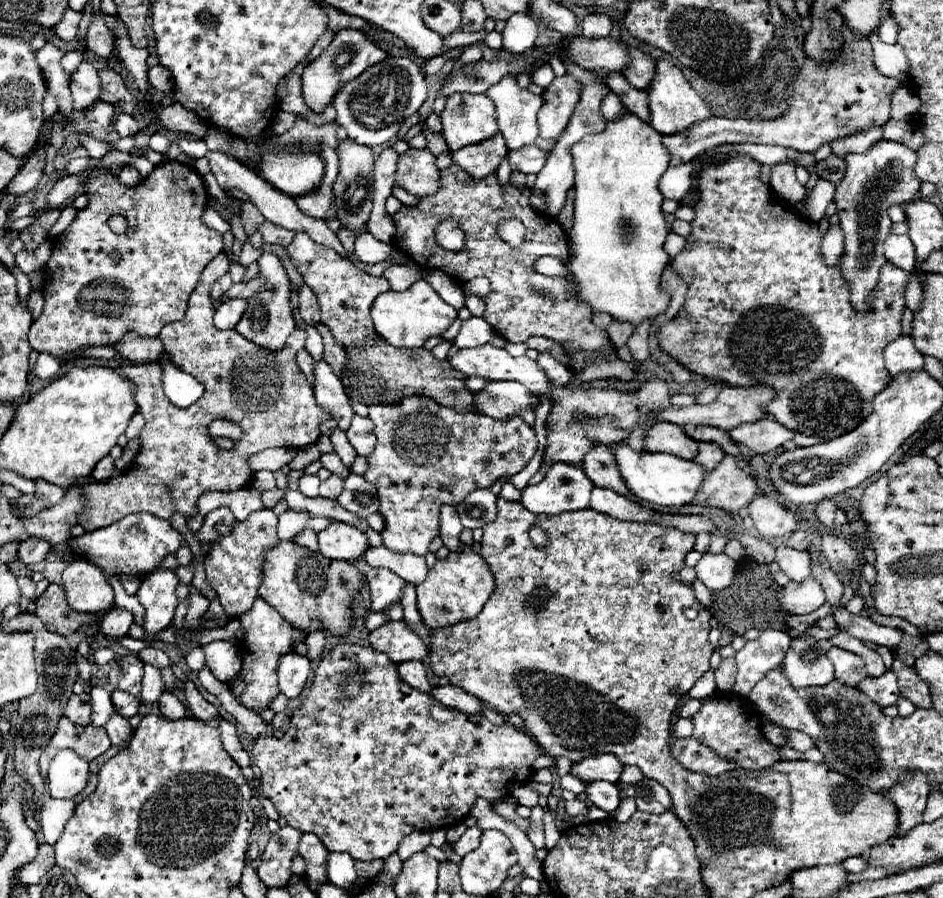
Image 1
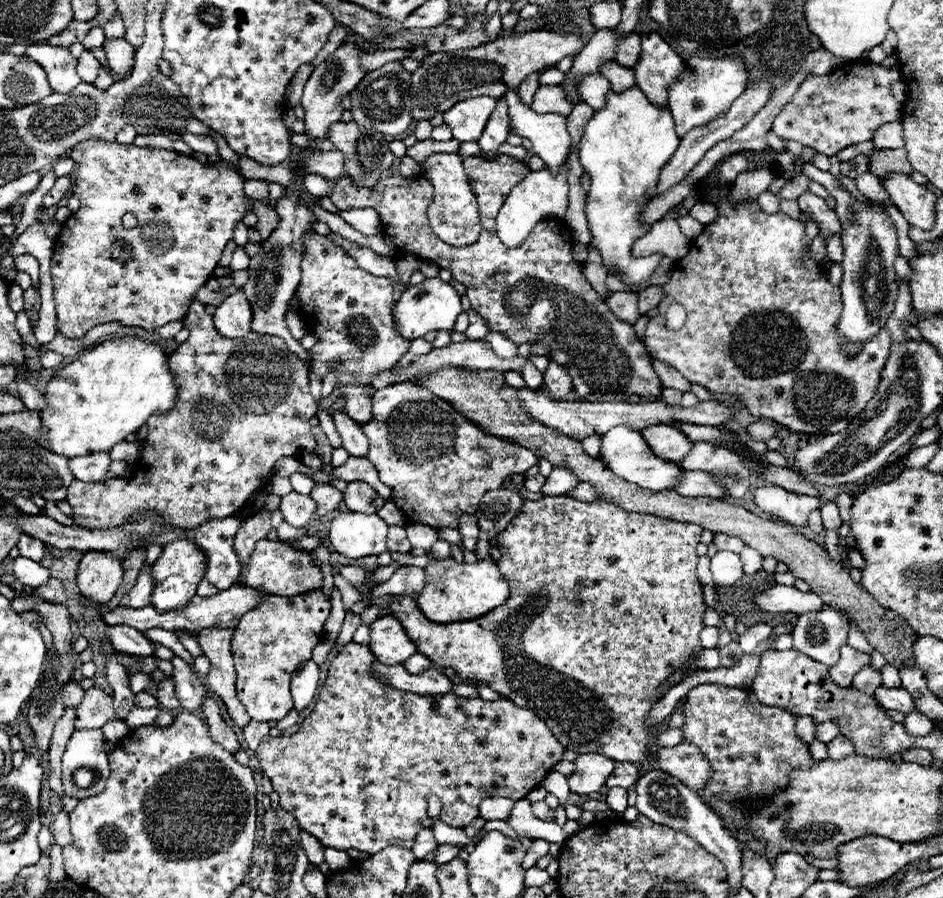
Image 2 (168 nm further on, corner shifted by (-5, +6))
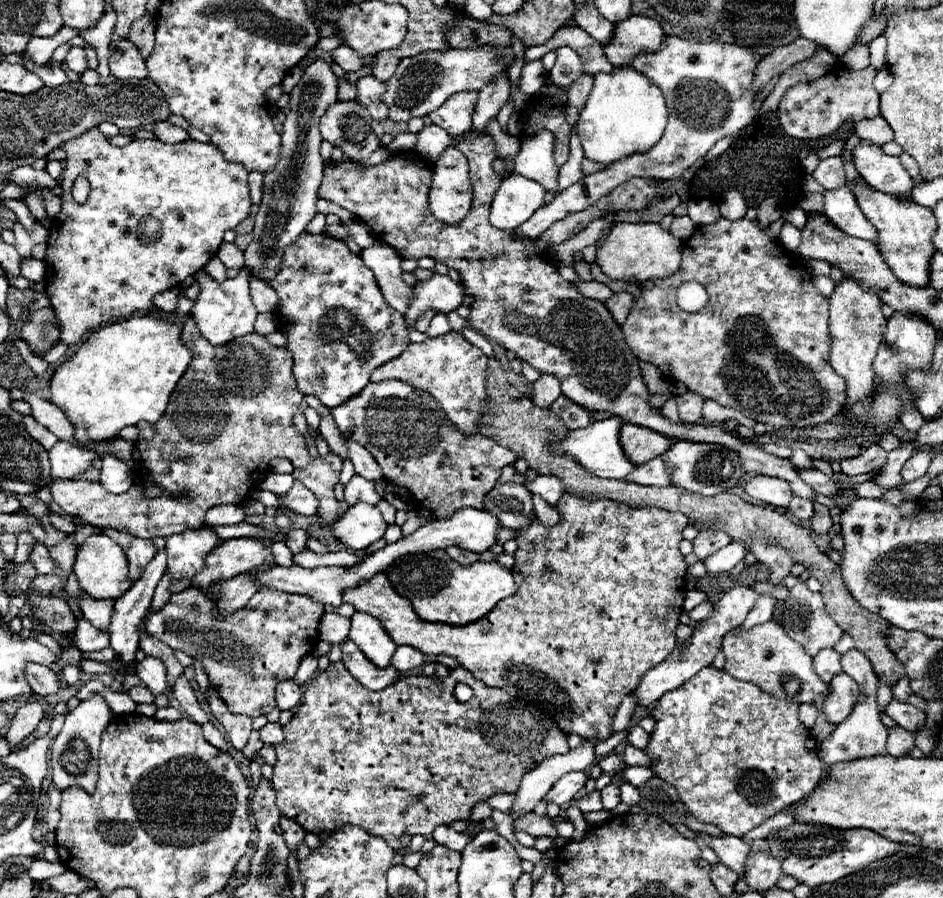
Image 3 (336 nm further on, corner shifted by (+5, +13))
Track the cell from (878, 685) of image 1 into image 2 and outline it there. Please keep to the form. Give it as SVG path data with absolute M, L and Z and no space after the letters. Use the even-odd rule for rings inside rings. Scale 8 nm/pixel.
M878 687L876 689L876 699L878 703L888 711L888 709L894 709L894 711L900 711L904 715L916 711L916 705L912 703L912 697L908 695L908 691L904 689L888 689L888 687Z

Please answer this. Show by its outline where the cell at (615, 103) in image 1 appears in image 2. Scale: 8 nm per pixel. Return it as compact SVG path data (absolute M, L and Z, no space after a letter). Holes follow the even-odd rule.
M592 73L592 75L584 75L584 79L580 79L580 87L576 81L576 91L578 91L580 99L584 103L588 103L592 109L600 109L606 105L606 93L610 91L610 83L600 73Z

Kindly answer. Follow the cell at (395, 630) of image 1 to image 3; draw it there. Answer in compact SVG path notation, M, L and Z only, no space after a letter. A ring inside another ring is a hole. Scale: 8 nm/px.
M356 612L352 616L352 628L348 638L354 640L358 648L364 652L364 656L378 668L386 668L396 650L394 640L388 636L382 624L366 612Z

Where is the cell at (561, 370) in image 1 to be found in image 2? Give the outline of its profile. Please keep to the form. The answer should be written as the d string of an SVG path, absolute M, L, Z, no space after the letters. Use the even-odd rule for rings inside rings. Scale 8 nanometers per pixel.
M550 361L550 367L544 375L544 389L548 391L548 395L552 399L560 401L572 391L572 377L568 375L568 371L562 365Z

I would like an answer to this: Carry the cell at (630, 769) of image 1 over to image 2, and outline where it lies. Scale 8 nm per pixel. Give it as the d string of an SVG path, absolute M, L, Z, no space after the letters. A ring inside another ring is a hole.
M616 763L612 775L608 777L606 785L608 787L624 787L624 789L630 789L636 785L636 779L640 777L640 771L636 765L632 763Z

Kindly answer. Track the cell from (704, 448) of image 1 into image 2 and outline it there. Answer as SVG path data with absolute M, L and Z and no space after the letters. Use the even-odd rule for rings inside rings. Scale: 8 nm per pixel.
M694 443L690 453L680 461L686 471L708 471L720 483L730 497L744 497L750 487L750 469L742 463L740 455L710 443Z

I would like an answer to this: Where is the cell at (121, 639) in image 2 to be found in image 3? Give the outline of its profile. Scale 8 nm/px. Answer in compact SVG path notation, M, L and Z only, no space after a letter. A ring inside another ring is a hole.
M86 596L82 600L80 610L84 612L84 618L98 630L110 632L110 616L112 616L112 606L114 600L96 600L92 596Z

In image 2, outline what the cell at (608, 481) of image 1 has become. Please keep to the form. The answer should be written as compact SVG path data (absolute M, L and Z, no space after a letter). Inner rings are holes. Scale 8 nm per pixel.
M588 435L588 437L582 441L582 447L584 447L584 451L586 451L590 457L598 457L600 435Z

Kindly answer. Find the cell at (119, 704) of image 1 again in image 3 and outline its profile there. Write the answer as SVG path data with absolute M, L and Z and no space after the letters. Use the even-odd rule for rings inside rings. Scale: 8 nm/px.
M132 686L132 688L128 690L128 694L130 694L130 698L132 698L136 704L140 704L140 702L152 704L152 702L154 702L154 696L152 696L150 690L144 688L144 686Z

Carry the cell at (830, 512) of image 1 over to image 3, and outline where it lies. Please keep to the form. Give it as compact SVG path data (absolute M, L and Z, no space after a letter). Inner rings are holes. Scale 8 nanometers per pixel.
M814 504L814 516L812 516L812 530L814 534L828 534L828 530L832 528L832 516L830 510L824 504Z

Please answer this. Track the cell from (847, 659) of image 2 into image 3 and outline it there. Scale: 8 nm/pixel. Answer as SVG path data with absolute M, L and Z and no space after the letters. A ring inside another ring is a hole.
M824 648L822 652L818 652L818 654L814 656L814 670L816 670L816 674L818 674L824 682L830 682L836 674L842 672L840 658L842 658L842 654L836 652L834 648Z

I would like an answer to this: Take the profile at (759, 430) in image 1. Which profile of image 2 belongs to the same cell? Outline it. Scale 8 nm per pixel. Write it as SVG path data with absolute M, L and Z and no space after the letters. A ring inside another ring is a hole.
M754 421L752 425L748 425L748 433L750 437L754 437L756 441L768 441L772 437L776 437L778 429L774 423L768 423L768 421Z

